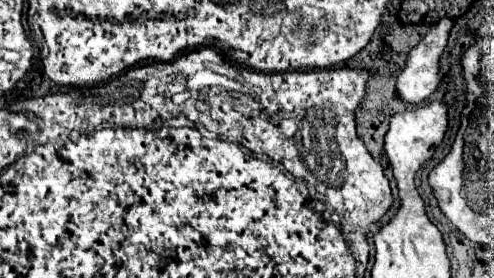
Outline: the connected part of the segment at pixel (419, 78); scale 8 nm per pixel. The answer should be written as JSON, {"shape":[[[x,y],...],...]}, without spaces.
{"shape":[[[441,18],[411,50],[407,66],[397,76],[397,94],[409,104],[421,104],[439,86],[439,58],[447,48],[451,18]]]}

